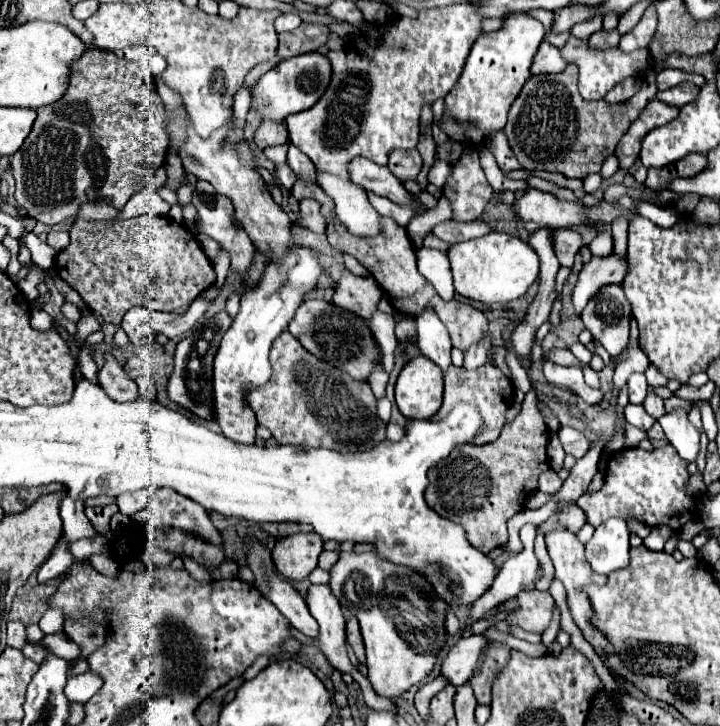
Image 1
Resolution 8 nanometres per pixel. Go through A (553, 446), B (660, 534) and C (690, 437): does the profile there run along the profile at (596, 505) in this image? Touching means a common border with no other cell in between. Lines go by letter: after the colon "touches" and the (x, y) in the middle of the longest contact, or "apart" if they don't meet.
A: apart
B: touches (665, 525)
C: touches (676, 451)

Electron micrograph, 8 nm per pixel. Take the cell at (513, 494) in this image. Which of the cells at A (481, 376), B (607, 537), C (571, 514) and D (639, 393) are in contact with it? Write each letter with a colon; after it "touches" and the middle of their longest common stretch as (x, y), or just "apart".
A: touches (491, 441)
B: apart
C: apart
D: apart

